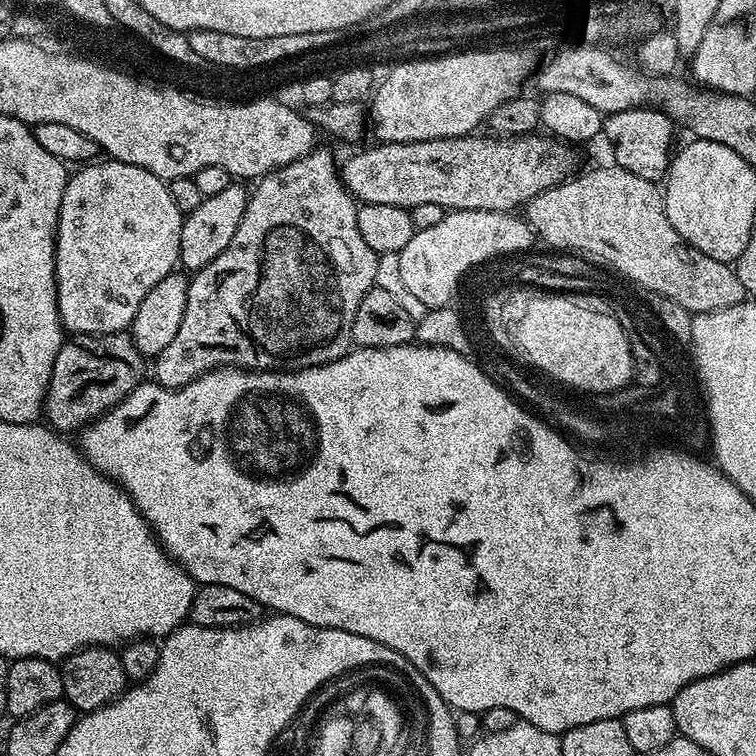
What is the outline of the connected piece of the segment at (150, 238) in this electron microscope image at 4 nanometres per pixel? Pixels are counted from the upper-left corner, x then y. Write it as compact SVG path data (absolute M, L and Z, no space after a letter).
M104 158L77 167L62 194L56 227L56 293L60 322L65 329L78 336L105 336L131 329L142 298L162 278L177 271L184 217L174 198L170 198L167 183L142 166Z

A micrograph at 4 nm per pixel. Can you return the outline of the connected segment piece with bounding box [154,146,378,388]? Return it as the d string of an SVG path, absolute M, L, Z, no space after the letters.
M317 146L307 152L301 160L290 162L286 166L274 169L255 181L256 189L251 189L246 206L246 214L242 214L242 222L238 222L238 231L230 241L230 246L214 258L206 267L201 268L188 281L186 294L186 314L182 314L182 326L178 326L178 334L154 358L156 364L155 383L163 388L181 388L194 382L203 372L212 368L246 368L257 372L269 370L295 370L297 368L317 368L323 364L334 362L342 358L352 347L352 327L354 326L354 313L358 310L358 302L366 298L366 294L376 283L376 264L378 253L366 246L362 233L358 230L358 214L356 213L358 201L348 193L347 186L340 178L338 160L331 156L323 146Z

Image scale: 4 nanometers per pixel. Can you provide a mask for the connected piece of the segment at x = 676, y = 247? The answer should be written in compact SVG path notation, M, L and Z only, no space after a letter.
M615 166L582 172L565 180L563 184L539 192L526 206L528 225L539 239L541 236L550 247L556 248L552 250L575 250L588 258L597 256L605 260L614 271L621 272L626 279L641 284L648 294L670 298L693 314L726 310L745 300L744 287L732 264L723 264L718 262L718 258L710 258L710 254L702 254L702 250L687 244L678 230L670 226L670 218L666 218L664 194L657 181L638 178L638 174L630 174L630 170Z

